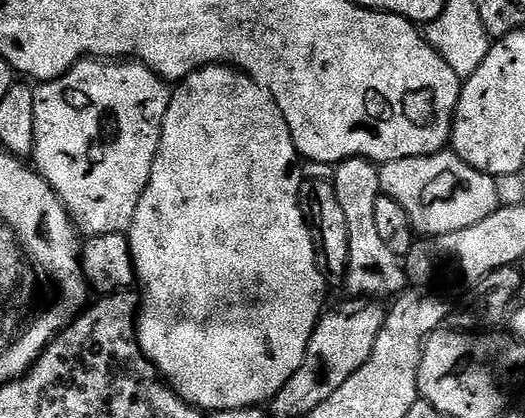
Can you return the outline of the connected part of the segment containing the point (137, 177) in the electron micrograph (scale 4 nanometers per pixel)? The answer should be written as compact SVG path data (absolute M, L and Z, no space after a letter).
M85 58L75 64L71 72L60 76L57 80L43 81L34 91L34 146L32 147L31 159L34 167L44 181L51 186L54 194L64 203L64 209L72 223L76 225L81 233L88 236L98 234L110 234L127 229L134 218L134 210L138 210L138 198L146 190L150 182L150 170L156 157L156 151L160 145L160 131L166 110L170 106L172 88L159 76L150 71L145 64L139 62L105 62L100 58Z

